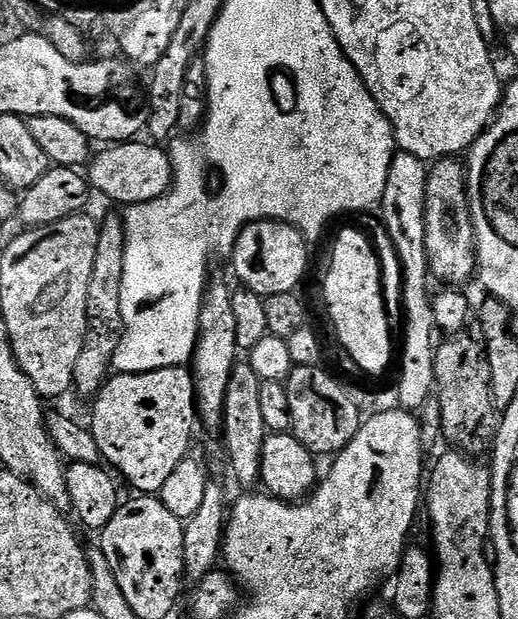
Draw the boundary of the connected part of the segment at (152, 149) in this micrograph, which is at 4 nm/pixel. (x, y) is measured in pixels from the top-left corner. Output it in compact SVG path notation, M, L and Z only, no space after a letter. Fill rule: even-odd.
M133 139L113 144L91 158L86 169L86 176L91 188L96 189L104 197L117 201L120 207L137 205L158 199L172 186L172 158L164 153L159 144L147 140ZM100 153L100 154L99 154Z

